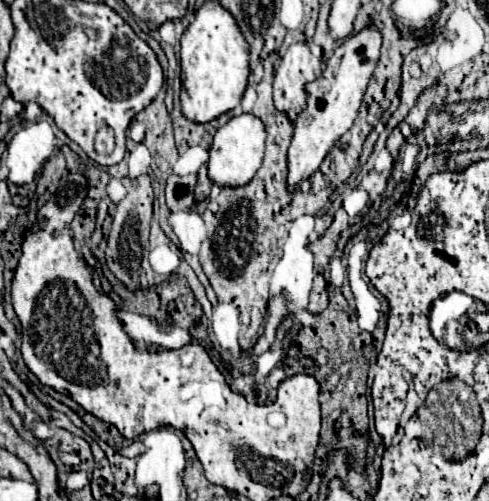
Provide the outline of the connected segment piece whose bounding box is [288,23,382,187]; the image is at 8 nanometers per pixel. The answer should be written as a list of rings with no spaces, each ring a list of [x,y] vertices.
[[[370,23],[360,33],[348,35],[342,41],[342,45],[336,47],[334,53],[328,57],[320,77],[306,85],[308,95],[306,107],[294,121],[294,137],[288,149],[290,187],[296,187],[302,179],[310,177],[320,167],[334,141],[338,141],[352,127],[370,75],[380,57],[380,47],[382,47],[382,33],[376,27],[376,23]]]

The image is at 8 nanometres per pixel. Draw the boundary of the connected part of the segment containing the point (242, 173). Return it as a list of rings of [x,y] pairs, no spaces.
[[[242,113],[232,117],[226,125],[218,127],[214,135],[214,143],[210,147],[210,159],[208,159],[208,177],[220,185],[248,183],[262,163],[264,139],[266,139],[266,127],[256,115]]]

